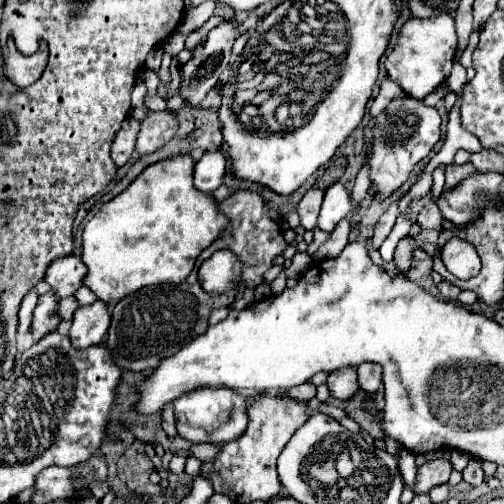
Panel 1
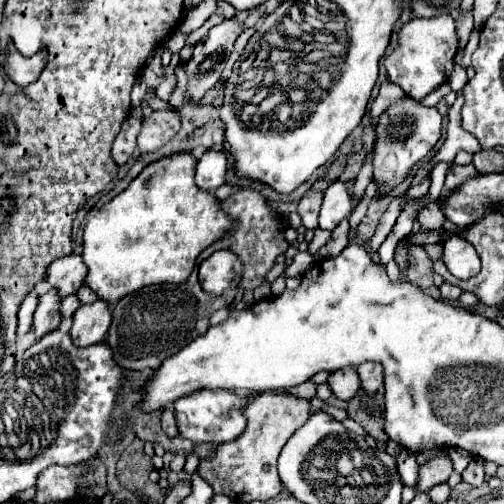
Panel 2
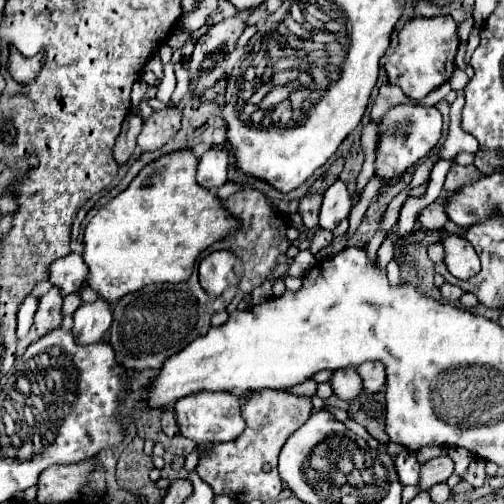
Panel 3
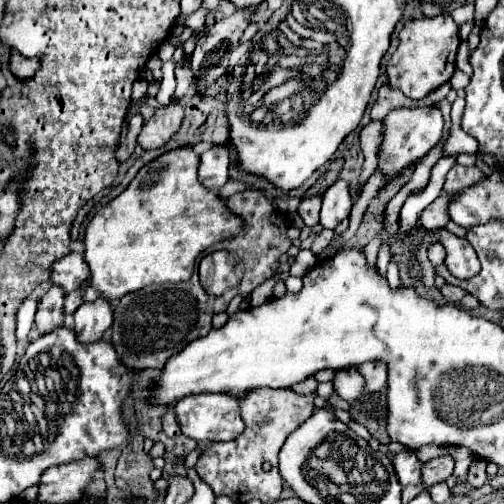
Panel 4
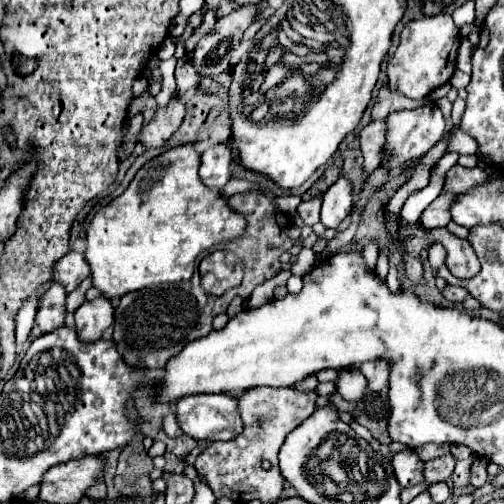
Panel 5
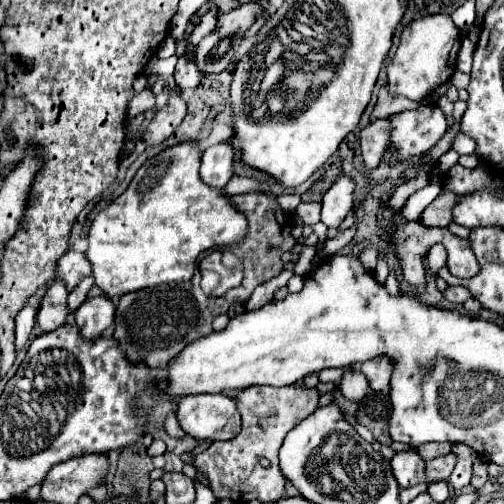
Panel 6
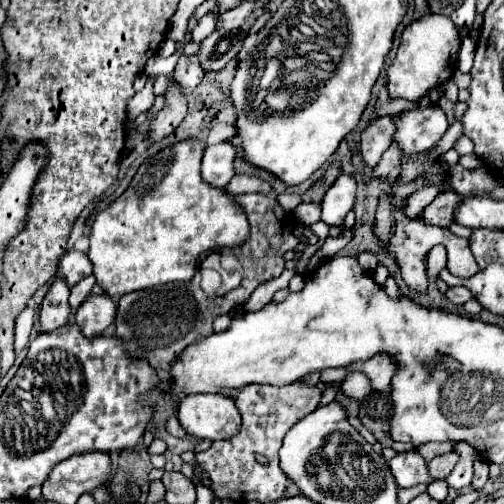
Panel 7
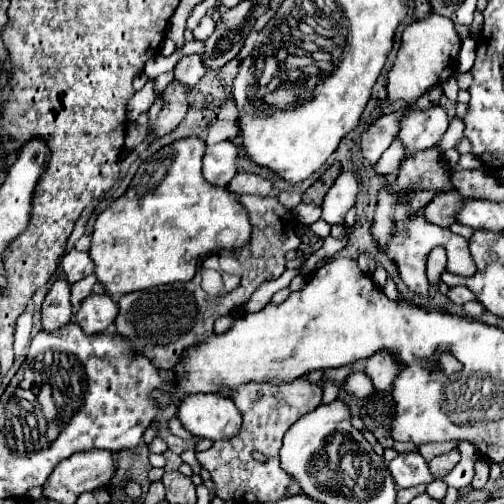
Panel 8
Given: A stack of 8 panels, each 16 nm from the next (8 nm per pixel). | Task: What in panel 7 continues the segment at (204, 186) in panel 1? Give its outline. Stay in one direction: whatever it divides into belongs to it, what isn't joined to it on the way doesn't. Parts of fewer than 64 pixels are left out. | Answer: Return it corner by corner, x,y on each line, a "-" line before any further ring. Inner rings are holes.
220,142
220,144
208,146
202,158
202,178
216,188
226,186
236,174
234,172
236,154
238,154
238,148
232,142

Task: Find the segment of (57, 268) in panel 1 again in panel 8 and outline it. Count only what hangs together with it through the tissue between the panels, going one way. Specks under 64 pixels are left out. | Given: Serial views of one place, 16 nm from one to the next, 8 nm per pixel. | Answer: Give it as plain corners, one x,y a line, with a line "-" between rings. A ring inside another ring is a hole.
72,248
70,252
64,254
64,258
60,262
60,268
66,274
66,278
68,278
70,284
74,284
74,282
78,282
84,276
88,276
88,274
94,272
94,264
92,264
90,254
82,252
82,250
76,250
76,248

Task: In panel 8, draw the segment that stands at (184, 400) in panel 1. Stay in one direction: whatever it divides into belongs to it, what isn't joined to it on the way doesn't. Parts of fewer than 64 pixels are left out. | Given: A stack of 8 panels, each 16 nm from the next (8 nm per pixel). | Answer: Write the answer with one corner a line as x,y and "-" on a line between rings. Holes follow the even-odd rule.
190,394
178,406
178,418
198,438
228,440
242,428
234,402
222,394

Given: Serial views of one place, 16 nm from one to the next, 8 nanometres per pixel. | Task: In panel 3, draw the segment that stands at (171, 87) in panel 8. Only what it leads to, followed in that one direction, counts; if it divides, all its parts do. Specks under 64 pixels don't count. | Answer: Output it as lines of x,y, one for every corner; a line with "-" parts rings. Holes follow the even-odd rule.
170,104
168,108
156,110
148,120
144,120
142,132
138,134
138,146
142,152
162,148
178,130
182,122
182,106

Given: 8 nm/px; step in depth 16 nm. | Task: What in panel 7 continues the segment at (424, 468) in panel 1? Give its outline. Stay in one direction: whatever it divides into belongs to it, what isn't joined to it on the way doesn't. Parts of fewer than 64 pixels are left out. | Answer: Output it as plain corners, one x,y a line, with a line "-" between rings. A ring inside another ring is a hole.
448,452
448,454
442,454
442,456
436,456
434,460
428,462
428,470
430,470
430,476
434,480
442,480
448,476
448,472
452,472
454,464
460,460
458,452

